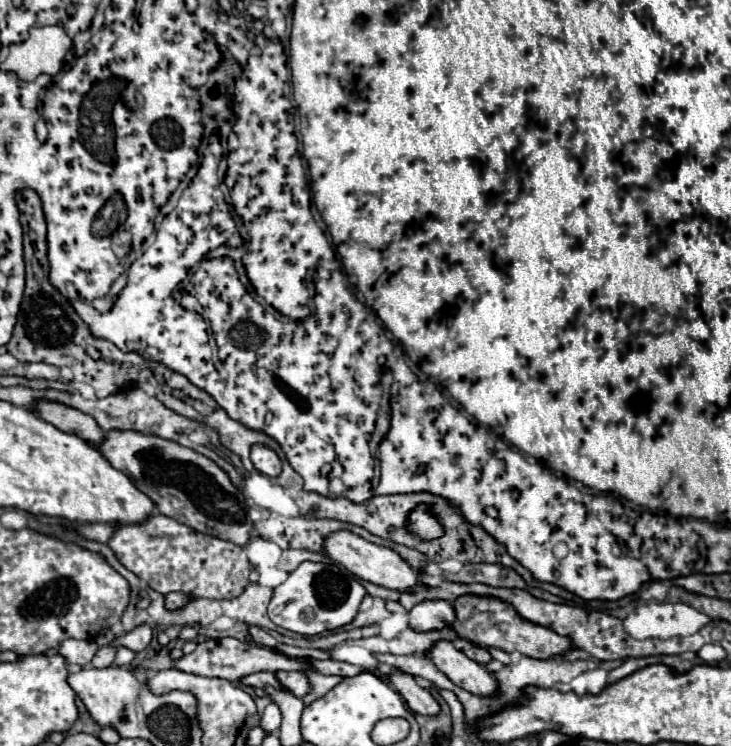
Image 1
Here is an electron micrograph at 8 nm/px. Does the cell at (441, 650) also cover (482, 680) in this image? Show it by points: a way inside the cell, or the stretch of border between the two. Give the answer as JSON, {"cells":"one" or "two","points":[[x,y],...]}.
{"cells":"one","points":[[462,660]]}

